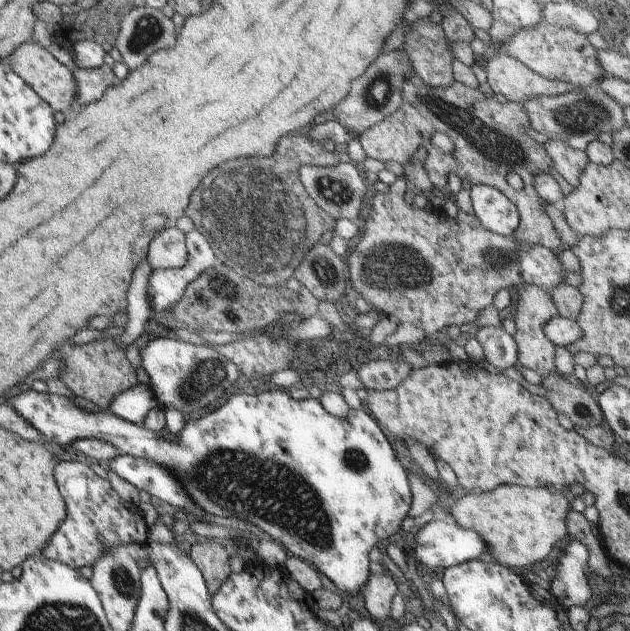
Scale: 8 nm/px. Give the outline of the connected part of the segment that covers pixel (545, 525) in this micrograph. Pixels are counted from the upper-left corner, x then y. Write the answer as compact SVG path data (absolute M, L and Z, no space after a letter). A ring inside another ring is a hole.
M503 484L491 492L463 492L451 502L452 511L450 520L456 522L463 528L471 528L484 537L490 545L490 551L486 559L493 559L500 563L505 563L515 570L535 565L543 559L549 557L549 553L565 535L567 535L566 518L569 514L569 501L562 495L560 488L555 493L551 493L547 487L529 488L519 484Z

